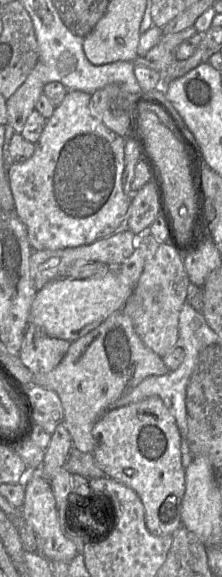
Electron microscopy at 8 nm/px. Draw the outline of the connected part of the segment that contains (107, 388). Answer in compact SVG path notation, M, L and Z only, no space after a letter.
M120 310L110 315L87 335L71 342L66 355L52 371L33 375L33 385L54 391L59 396L64 410L64 424L72 438L73 446L83 453L93 453L92 429L105 412L145 378L161 376L167 372L162 358L142 343L130 318Z

